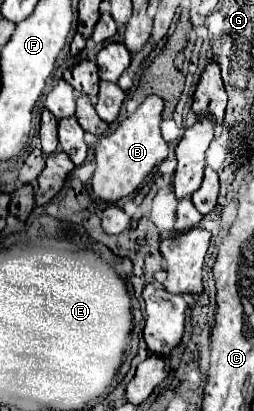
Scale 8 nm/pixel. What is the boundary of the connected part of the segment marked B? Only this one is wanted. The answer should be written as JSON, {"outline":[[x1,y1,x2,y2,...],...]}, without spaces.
{"outline":[[149,95,135,113,131,113,125,121,117,125,117,129,109,135,103,135,95,147,95,173,91,179,91,189,97,199,115,203,127,195,131,195,143,179,153,171,155,165,159,165,169,149,167,143,161,137,159,123,163,113,163,99]]}

